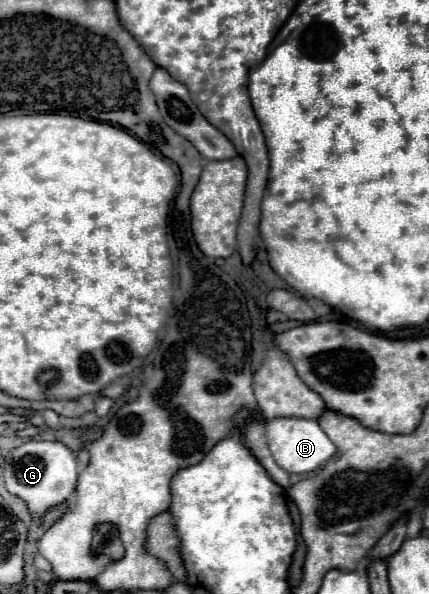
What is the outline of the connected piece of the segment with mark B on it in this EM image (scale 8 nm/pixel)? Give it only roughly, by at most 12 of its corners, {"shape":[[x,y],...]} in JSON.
{"shape":[[274,418],[266,438],[276,464],[312,472],[336,446],[312,418]]}

